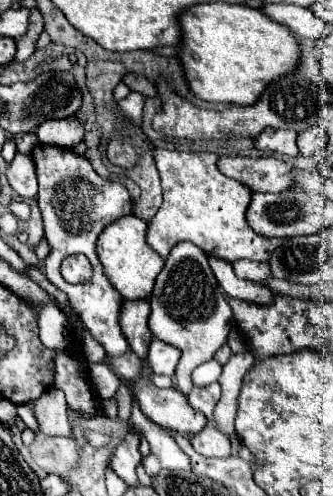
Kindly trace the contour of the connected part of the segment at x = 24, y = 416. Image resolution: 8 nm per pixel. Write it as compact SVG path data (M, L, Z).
M18 405L16 411L18 411L20 419L22 419L32 431L38 433L38 423L36 423L36 419L34 419L34 415L32 415L32 407L30 407L30 405L26 405L26 407L24 407L24 405Z

